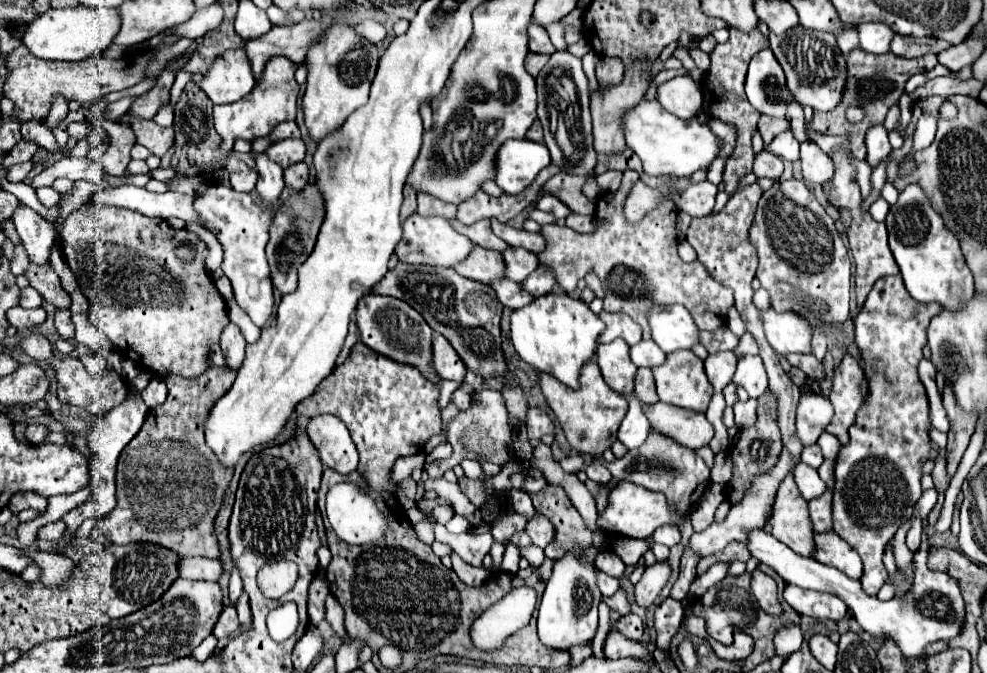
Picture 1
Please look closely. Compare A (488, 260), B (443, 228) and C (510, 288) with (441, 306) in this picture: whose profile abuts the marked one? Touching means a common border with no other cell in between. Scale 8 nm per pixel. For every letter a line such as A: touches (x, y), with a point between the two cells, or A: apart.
A: touches (471, 278)
B: touches (425, 265)
C: touches (497, 296)

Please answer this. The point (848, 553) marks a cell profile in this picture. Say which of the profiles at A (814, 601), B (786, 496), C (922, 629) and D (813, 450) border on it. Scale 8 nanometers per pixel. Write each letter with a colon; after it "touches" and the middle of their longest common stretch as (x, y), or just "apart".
A: apart
B: touches (814, 544)
C: touches (835, 568)
D: apart

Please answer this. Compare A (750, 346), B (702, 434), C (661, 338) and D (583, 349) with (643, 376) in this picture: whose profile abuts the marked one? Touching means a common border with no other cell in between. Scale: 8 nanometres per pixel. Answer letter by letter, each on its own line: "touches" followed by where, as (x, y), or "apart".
A: apart
B: touches (651, 404)
C: apart
D: apart

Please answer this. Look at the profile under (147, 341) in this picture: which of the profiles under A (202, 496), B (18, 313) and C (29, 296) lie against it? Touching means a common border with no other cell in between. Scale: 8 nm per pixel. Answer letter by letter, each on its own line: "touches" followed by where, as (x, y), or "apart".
A: touches (186, 377)
B: apart
C: apart

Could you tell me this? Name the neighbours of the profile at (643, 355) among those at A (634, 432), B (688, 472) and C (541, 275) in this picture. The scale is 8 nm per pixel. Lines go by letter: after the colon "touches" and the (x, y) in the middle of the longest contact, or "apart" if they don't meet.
A: apart
B: apart
C: apart

